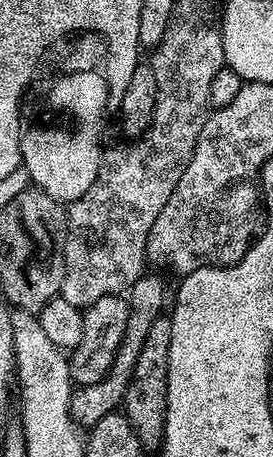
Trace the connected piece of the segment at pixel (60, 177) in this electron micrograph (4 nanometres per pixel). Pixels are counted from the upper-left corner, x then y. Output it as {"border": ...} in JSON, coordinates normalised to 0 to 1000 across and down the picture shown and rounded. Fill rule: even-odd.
{"border":[[[289,168],[242,171],[198,197],[198,217],[227,232],[275,241],[278,284],[267,295],[216,291],[201,280],[176,284],[99,282],[81,298],[77,361],[110,379],[110,389],[136,414],[190,429],[216,446],[253,446],[308,429],[337,411],[348,387],[348,357],[366,348],[366,328],[344,322],[348,304],[333,289],[359,284],[366,260],[359,247],[396,232],[385,186],[322,184]],[[333,298],[333,304],[330,304]]]}

